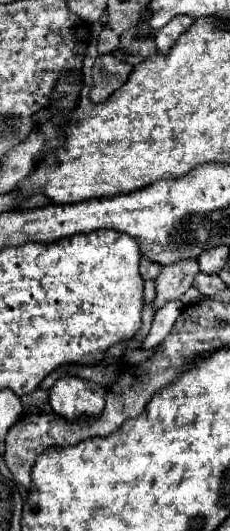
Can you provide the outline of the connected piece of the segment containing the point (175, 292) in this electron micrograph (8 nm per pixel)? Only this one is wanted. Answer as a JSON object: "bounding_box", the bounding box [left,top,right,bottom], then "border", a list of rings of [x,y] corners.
{"bounding_box":[155,258,199,308],"border":[[[197,258],[181,260],[175,264],[163,266],[161,274],[157,276],[157,296],[155,296],[155,308],[161,308],[169,300],[181,298],[187,288],[191,288],[195,274],[199,272]]]}

